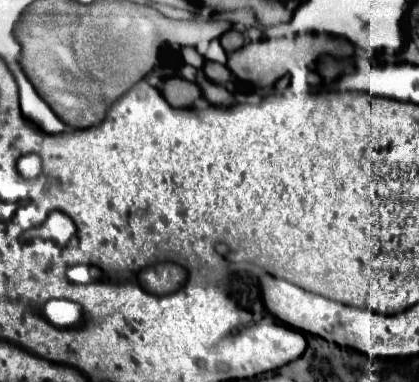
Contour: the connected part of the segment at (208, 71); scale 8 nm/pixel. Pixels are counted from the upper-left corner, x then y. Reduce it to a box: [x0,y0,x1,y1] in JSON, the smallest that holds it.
[203,61,231,83]

